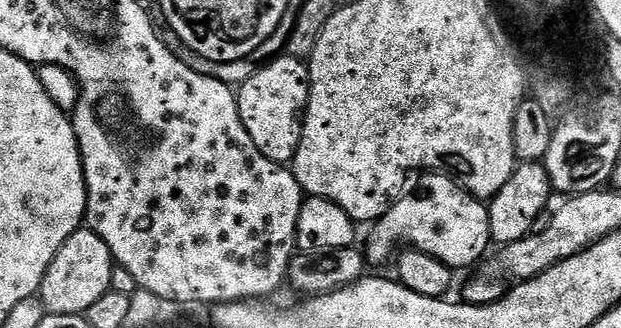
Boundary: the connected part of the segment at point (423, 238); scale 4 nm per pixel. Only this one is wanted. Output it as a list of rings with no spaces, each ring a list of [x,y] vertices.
[[[426,173],[419,179],[422,180],[414,188],[411,186],[390,206],[388,213],[369,228],[370,236],[364,246],[367,264],[374,268],[390,263],[403,245],[430,254],[451,269],[480,262],[482,254],[492,247],[489,206],[466,192],[449,175]]]

